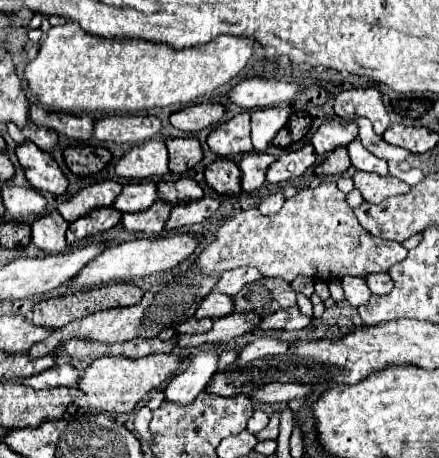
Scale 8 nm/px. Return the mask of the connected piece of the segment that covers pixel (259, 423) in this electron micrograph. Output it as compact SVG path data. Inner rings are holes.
M256 410L254 416L252 416L250 422L248 422L248 432L250 432L250 434L258 434L262 428L266 428L266 424L268 424L268 416L266 416L266 412Z

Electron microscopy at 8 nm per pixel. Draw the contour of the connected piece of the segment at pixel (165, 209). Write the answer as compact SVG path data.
M156 200L146 212L136 212L136 214L122 214L122 224L124 230L128 232L142 232L148 236L158 236L164 230L166 218L170 214L172 206Z

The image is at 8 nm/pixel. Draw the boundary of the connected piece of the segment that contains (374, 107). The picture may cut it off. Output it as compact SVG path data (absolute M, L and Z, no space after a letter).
M352 88L340 92L334 100L334 112L348 120L354 116L366 116L374 124L376 134L384 134L390 126L382 94L374 88Z

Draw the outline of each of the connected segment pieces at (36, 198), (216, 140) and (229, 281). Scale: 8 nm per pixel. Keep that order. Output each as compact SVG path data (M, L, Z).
M4 186L2 198L6 212L14 220L32 222L34 218L42 216L46 210L46 198L34 188L18 188L18 186Z
M238 114L228 122L222 122L208 134L210 150L220 158L252 152L250 142L250 114Z
M236 268L236 270L230 270L230 272L222 272L214 290L228 294L228 296L236 296L246 284L250 284L258 278L262 278L262 276L254 268Z

